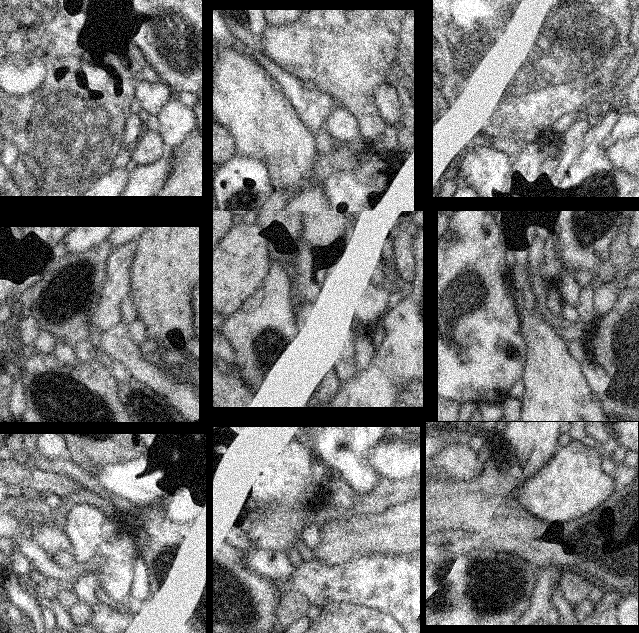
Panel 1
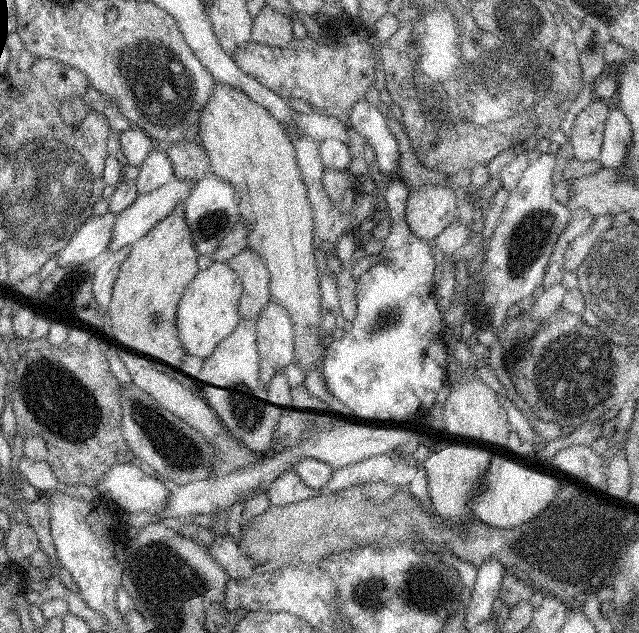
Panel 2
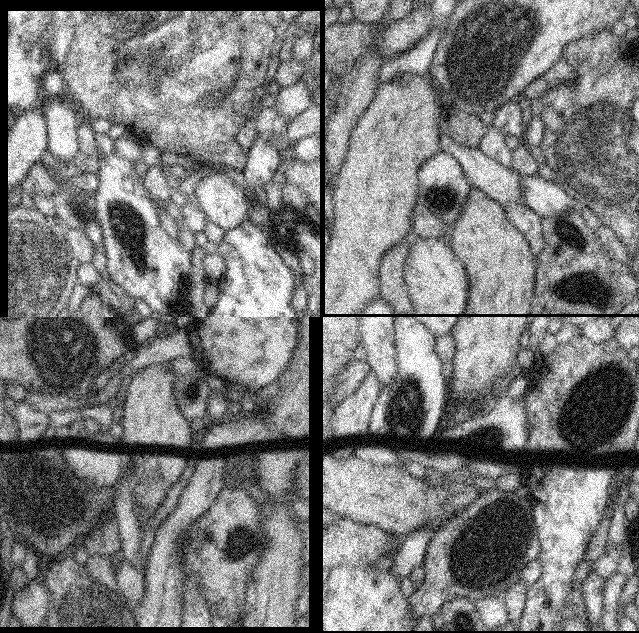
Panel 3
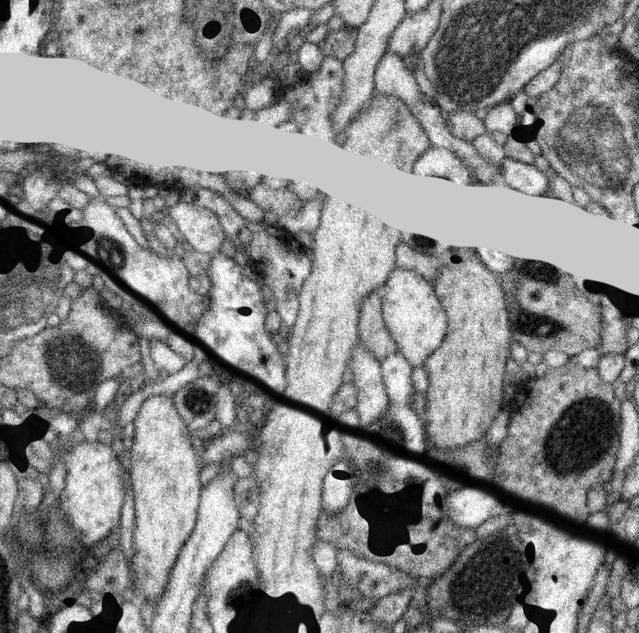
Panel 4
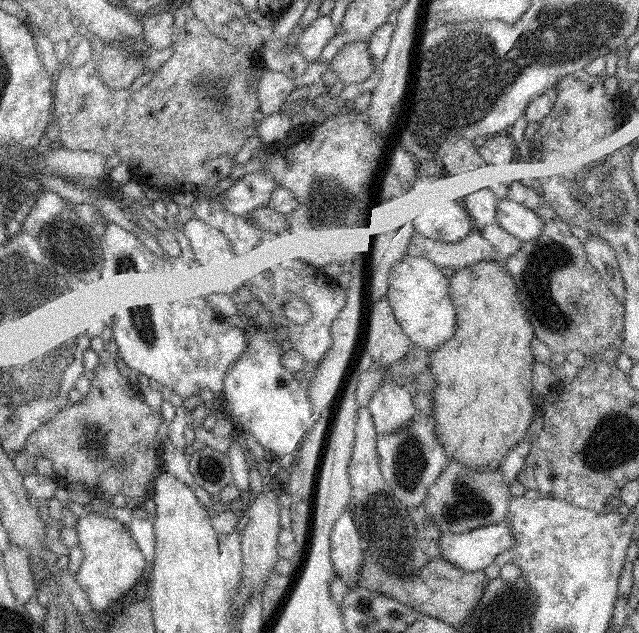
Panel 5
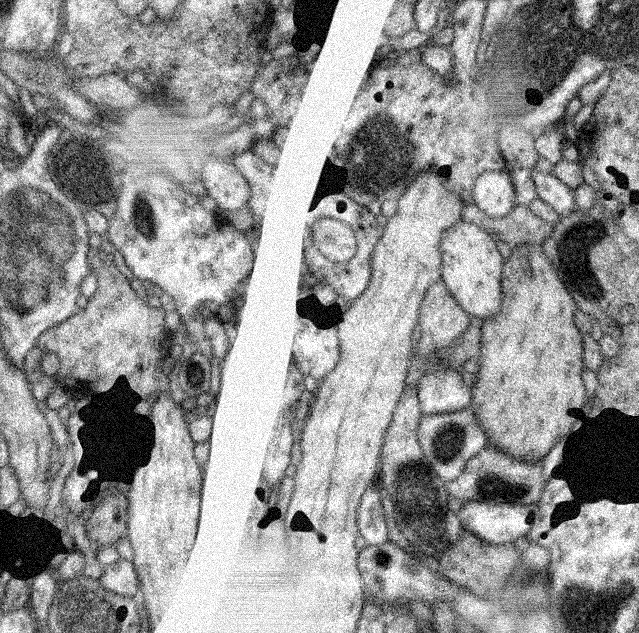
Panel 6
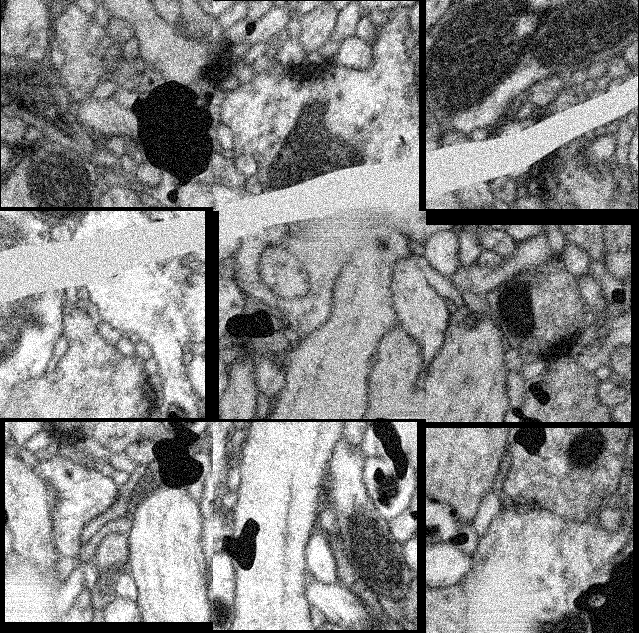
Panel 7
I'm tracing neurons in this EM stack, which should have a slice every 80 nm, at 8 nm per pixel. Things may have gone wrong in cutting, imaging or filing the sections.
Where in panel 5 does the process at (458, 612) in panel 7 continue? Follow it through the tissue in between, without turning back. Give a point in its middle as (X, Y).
(440, 591)

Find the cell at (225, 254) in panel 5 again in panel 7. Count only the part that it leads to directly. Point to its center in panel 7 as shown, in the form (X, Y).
(198, 201)

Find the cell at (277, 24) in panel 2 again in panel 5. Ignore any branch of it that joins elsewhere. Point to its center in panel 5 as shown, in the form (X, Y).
(354, 65)

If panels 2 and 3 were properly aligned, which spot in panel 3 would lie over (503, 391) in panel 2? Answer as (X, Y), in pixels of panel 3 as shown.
(130, 359)

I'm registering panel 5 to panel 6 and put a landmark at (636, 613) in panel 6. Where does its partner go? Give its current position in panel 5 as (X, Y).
(608, 631)

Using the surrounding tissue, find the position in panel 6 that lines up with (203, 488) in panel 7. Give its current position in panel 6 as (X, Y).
(201, 453)

